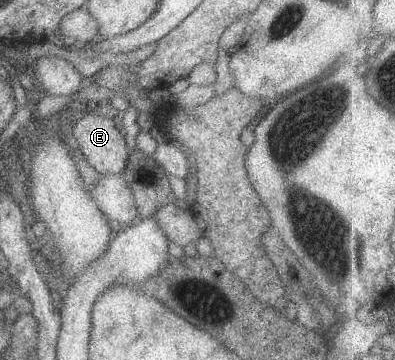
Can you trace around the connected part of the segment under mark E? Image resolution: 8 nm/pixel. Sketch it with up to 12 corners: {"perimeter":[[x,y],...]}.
{"perimeter":[[85,113],[72,133],[99,175],[125,170],[129,150],[115,115]]}

